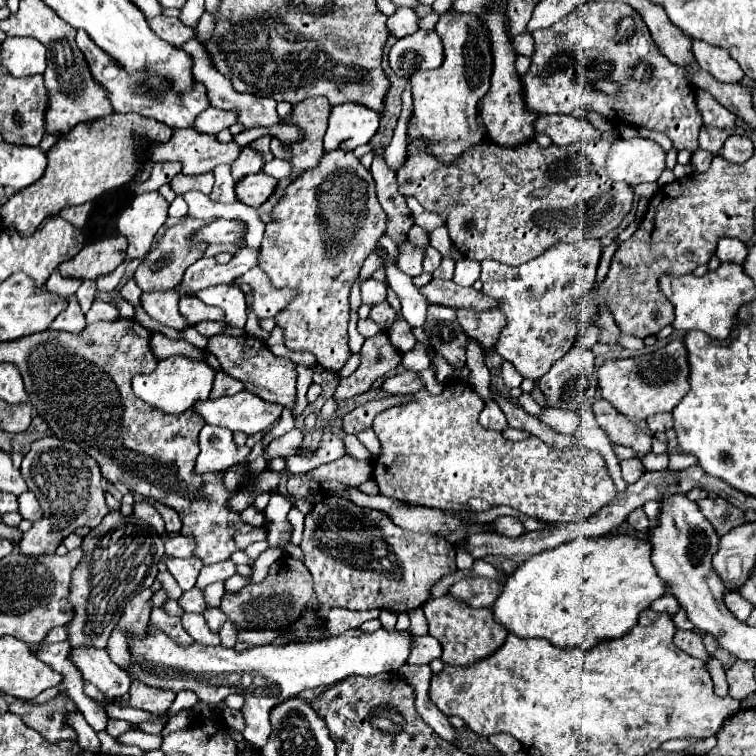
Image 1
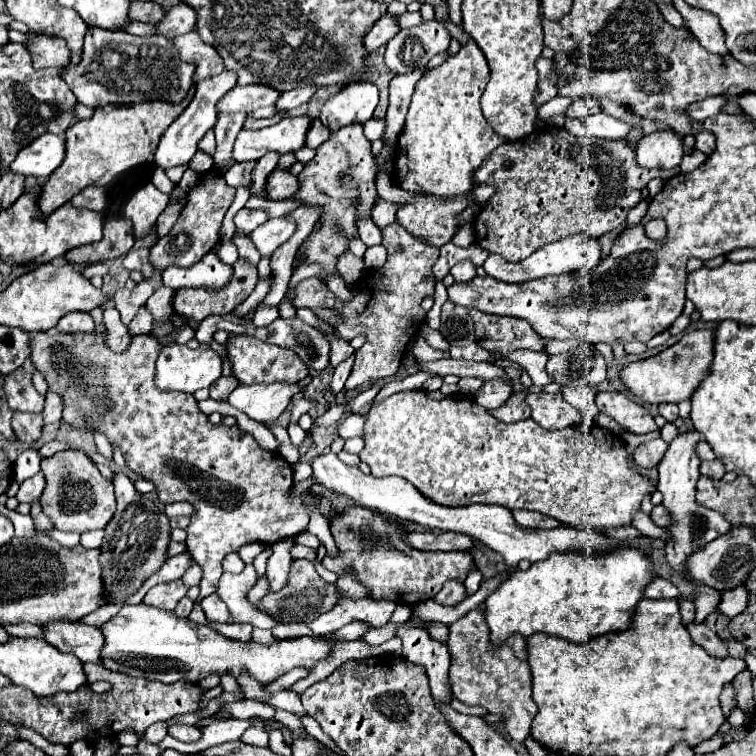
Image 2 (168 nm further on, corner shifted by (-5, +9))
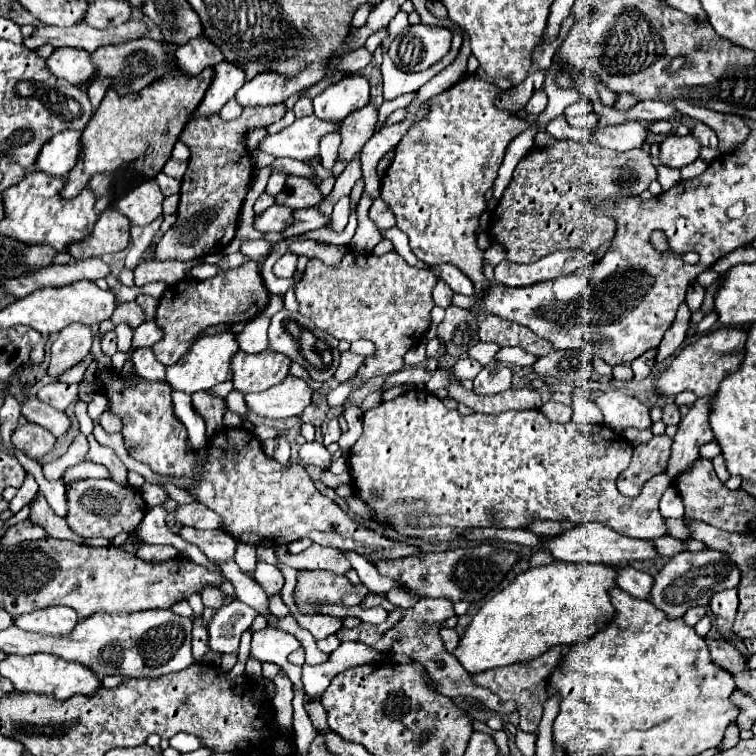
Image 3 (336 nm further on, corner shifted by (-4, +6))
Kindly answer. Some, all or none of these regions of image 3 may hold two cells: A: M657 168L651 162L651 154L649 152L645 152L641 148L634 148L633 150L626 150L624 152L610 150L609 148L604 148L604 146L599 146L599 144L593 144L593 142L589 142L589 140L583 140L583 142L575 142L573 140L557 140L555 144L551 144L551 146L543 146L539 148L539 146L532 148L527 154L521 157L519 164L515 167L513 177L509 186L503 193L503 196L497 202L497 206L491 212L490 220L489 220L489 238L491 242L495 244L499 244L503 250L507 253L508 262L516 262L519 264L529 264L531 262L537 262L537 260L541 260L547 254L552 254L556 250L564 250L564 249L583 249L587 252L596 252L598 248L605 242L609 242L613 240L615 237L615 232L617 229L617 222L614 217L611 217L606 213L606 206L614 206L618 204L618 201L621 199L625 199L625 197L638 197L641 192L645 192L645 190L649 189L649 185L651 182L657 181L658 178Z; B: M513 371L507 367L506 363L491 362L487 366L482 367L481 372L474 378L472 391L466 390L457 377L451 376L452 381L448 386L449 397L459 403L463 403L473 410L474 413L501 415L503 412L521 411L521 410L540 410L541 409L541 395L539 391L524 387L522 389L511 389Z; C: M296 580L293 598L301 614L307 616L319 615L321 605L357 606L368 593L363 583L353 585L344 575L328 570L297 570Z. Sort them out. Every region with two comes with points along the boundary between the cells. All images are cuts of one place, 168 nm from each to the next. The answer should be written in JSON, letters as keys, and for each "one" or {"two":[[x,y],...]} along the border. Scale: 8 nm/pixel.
{"A":"one","B":{"two":[[510,389],[500,391],[494,395],[481,395],[471,391]]},"C":"one"}

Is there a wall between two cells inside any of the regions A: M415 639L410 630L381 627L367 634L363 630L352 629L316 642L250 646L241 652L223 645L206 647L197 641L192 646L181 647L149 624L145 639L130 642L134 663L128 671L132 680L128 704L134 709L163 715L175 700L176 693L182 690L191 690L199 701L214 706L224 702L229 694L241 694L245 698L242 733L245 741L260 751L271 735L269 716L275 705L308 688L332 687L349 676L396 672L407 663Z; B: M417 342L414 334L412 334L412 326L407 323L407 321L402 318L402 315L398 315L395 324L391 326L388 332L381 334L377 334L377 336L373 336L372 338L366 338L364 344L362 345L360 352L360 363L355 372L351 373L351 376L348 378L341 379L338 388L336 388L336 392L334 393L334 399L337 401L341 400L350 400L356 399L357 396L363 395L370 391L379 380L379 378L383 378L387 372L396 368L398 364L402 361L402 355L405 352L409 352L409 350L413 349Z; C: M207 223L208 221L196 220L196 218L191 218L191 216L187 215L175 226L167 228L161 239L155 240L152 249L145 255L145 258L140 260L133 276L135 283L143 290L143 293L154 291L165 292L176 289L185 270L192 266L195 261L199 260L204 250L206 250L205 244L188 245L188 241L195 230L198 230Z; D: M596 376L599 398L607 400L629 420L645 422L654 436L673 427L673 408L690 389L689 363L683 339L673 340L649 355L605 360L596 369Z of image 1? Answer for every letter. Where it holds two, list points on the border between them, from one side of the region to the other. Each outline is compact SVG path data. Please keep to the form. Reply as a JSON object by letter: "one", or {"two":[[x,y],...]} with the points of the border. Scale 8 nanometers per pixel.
{"A":{"two":[[132,681],[139,680],[146,685],[169,689],[175,693]]},"B":{"two":[[386,333],[388,339],[402,354]]},"C":"one","D":{"two":[[671,413],[654,413],[644,421]]}}

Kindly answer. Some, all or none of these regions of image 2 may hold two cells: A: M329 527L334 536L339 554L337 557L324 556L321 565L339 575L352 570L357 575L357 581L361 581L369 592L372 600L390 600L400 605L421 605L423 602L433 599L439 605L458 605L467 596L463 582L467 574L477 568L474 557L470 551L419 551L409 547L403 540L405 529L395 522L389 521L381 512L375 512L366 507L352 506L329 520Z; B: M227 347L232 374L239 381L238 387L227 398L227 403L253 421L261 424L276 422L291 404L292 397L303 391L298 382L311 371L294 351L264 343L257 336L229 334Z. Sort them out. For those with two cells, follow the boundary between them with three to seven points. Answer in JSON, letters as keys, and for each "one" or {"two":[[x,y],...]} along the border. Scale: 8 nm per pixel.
{"A":{"two":[[462,582],[454,579],[448,580],[432,598]]},"B":{"two":[[297,382],[276,381],[239,384]]}}

